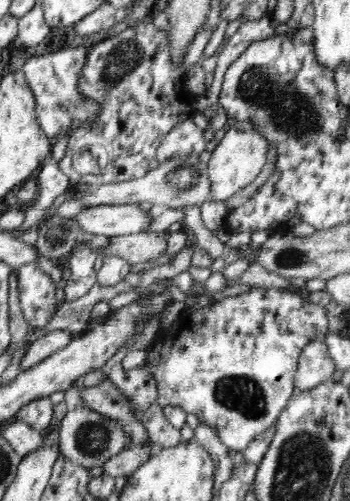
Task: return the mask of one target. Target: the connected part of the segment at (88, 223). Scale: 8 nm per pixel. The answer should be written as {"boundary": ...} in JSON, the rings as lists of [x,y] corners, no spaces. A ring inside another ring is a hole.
{"boundary":[[[115,204],[113,205],[100,205],[93,206],[83,210],[77,214],[76,222],[82,229],[82,232],[96,236],[129,236],[129,234],[147,233],[147,228],[151,226],[153,217],[156,212],[145,213],[141,210],[138,204]]]}

